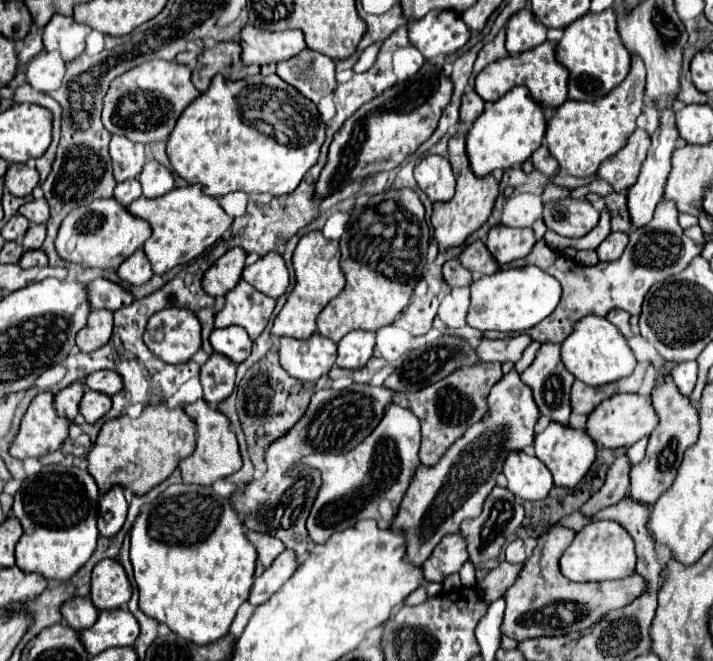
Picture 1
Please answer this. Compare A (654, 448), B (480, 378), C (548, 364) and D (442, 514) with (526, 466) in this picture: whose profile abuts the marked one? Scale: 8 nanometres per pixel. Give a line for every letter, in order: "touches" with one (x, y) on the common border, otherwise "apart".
A: apart
B: apart
C: apart
D: touches (507, 456)

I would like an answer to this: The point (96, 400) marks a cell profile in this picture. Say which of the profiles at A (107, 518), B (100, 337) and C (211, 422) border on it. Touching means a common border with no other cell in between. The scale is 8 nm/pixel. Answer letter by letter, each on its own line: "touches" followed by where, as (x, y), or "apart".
A: apart
B: apart
C: apart

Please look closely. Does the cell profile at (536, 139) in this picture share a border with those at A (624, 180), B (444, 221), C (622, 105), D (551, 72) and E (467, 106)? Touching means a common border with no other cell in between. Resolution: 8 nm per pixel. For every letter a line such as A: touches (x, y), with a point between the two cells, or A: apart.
A: apart
B: touches (470, 161)
C: touches (546, 128)
D: touches (530, 94)
E: touches (480, 115)

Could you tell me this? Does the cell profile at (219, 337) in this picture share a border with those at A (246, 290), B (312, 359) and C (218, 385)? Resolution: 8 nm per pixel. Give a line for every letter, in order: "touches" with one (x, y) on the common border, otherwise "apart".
A: touches (238, 326)
B: apart
C: touches (226, 356)

